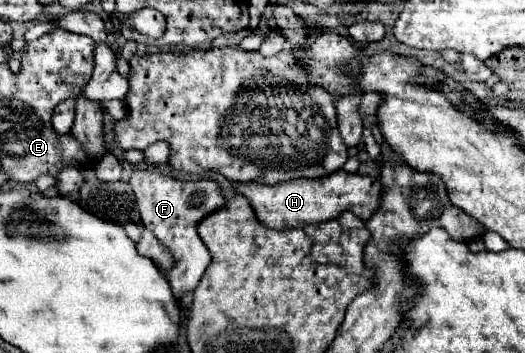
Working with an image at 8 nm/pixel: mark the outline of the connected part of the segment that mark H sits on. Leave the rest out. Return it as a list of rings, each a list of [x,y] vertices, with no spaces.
[[[338,170],[334,174],[328,174],[316,180],[280,182],[276,186],[248,182],[248,184],[236,184],[234,188],[238,194],[250,200],[250,206],[256,218],[266,228],[272,228],[272,230],[286,230],[286,228],[298,228],[304,224],[326,222],[326,220],[338,218],[342,212],[348,212],[348,210],[366,222],[372,216],[372,210],[376,210],[376,198],[380,198],[380,186],[376,186],[374,178],[348,174],[344,170]]]

